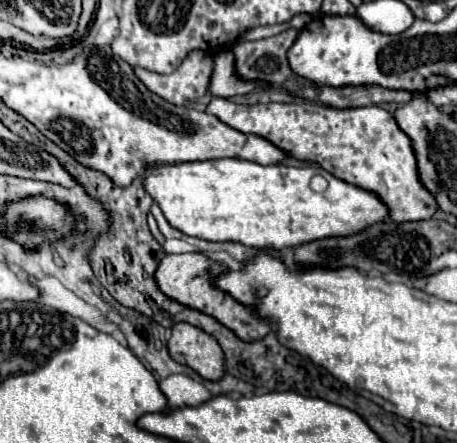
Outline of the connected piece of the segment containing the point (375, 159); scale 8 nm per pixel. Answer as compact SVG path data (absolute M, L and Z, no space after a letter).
M211 99L207 105L207 113L219 117L227 125L231 125L237 131L243 133L255 133L265 139L269 139L273 145L285 149L291 157L297 157L301 161L311 161L335 175L337 179L343 179L351 185L357 185L365 191L375 193L385 207L389 209L389 217L393 221L421 221L431 219L433 213L439 209L435 197L425 189L417 175L417 157L411 145L411 139L399 129L395 117L381 109L377 105L366 107L347 107L347 109L335 109L327 107L323 103L267 103L267 105L237 105L227 99Z

